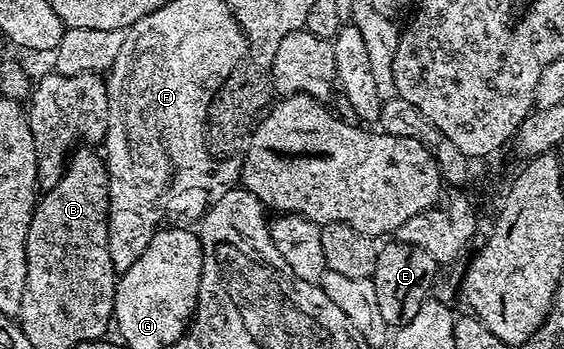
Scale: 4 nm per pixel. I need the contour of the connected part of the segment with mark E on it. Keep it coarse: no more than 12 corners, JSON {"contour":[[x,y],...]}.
{"contour":[[420,246],[379,247],[372,279],[387,329],[410,322],[440,265]]}

